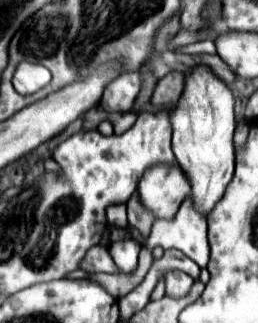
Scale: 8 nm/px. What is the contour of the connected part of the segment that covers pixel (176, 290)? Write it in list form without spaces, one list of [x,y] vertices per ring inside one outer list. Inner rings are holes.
[[[168,273],[166,277],[164,277],[164,281],[166,281],[166,295],[168,297],[186,297],[186,293],[188,293],[188,289],[192,287],[192,283],[194,283],[194,279],[192,277],[188,277],[186,273]]]

